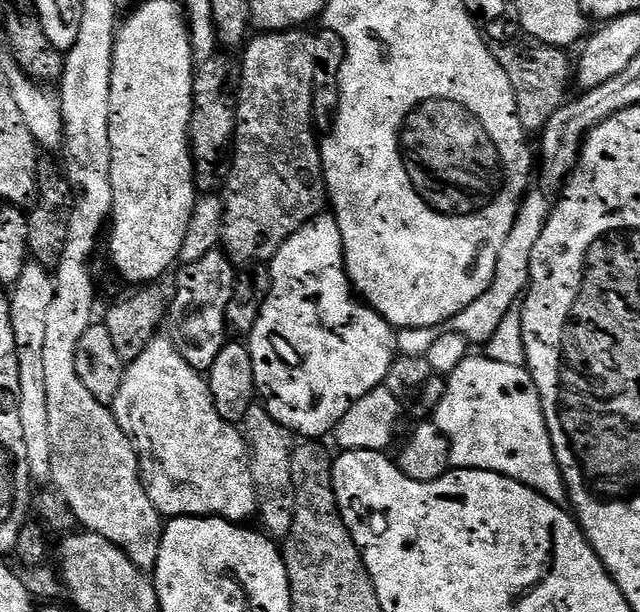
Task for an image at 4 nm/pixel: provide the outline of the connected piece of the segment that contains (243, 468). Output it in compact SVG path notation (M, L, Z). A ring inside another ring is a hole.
M171 336L153 337L146 351L125 368L122 387L110 408L116 414L116 422L132 439L132 448L140 460L140 479L148 490L150 503L165 518L223 517L226 521L244 523L251 513L253 516L257 512L244 434L218 415L205 374L178 355Z

